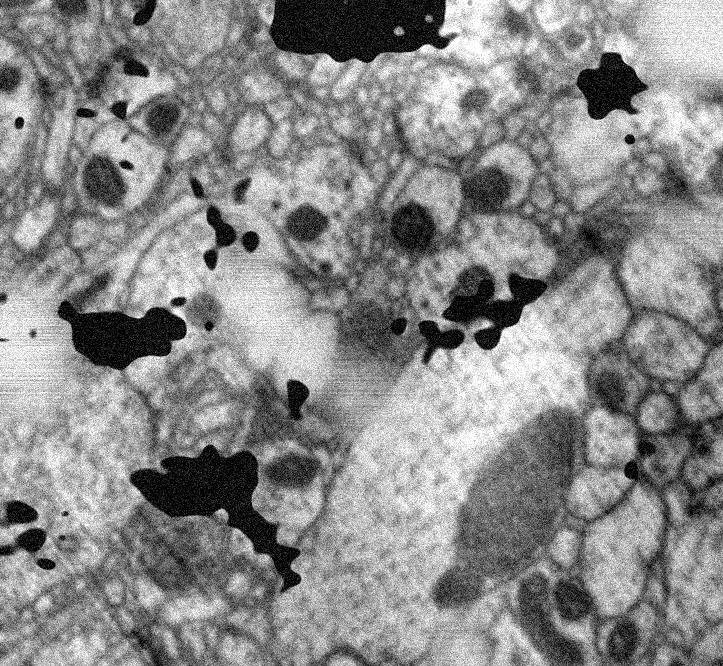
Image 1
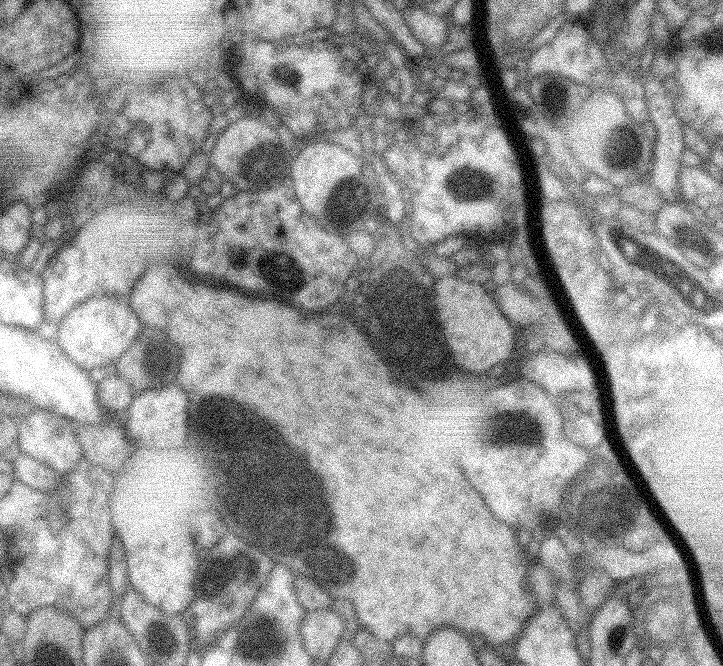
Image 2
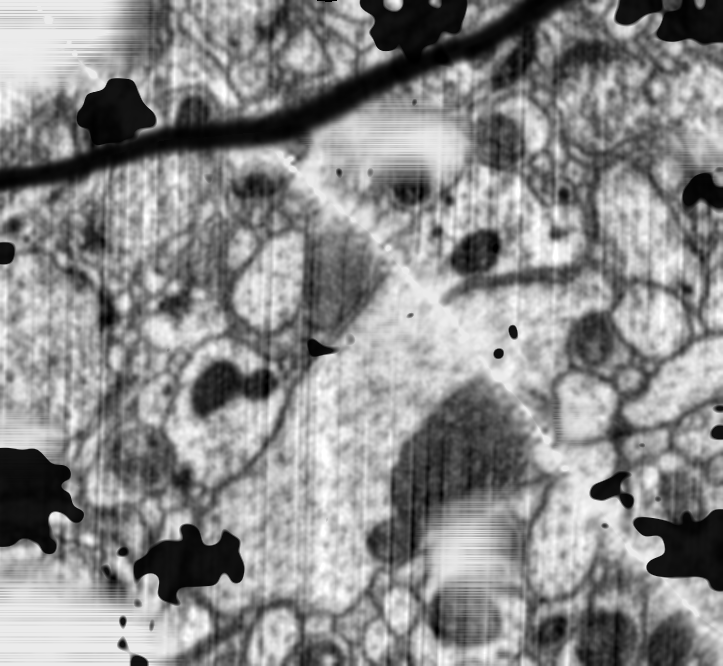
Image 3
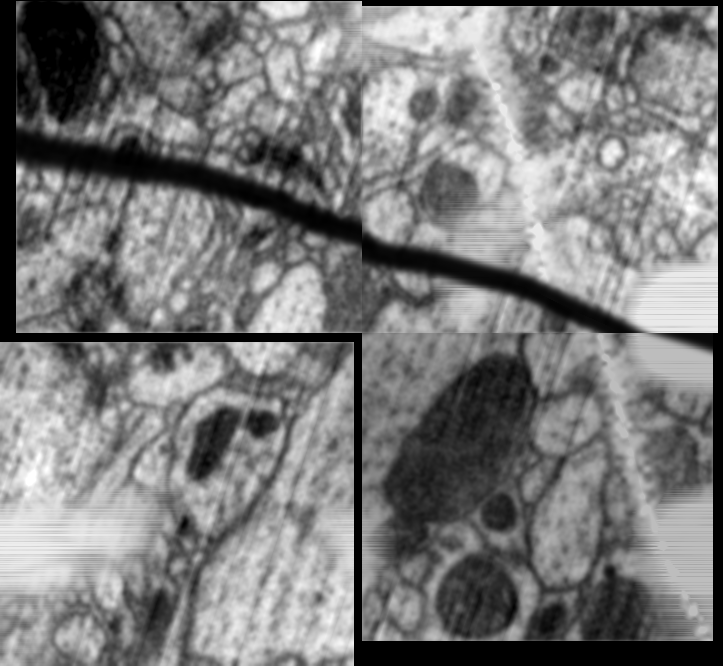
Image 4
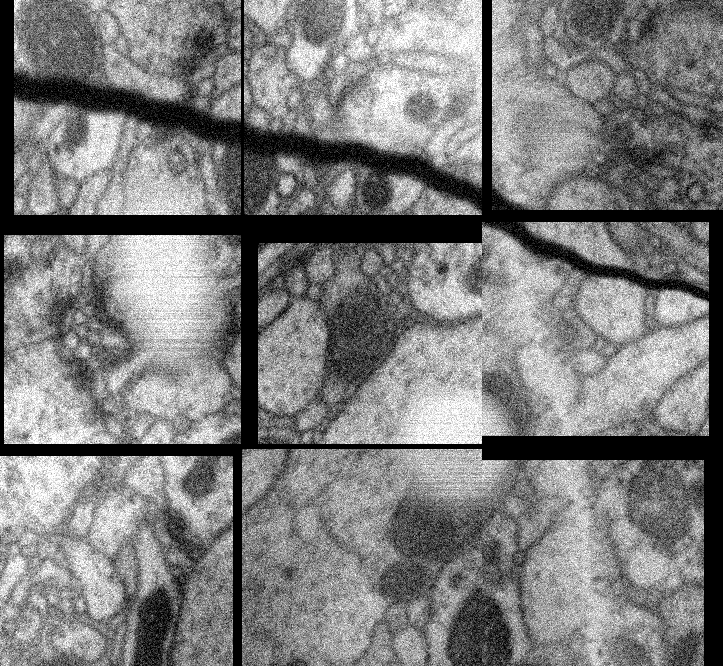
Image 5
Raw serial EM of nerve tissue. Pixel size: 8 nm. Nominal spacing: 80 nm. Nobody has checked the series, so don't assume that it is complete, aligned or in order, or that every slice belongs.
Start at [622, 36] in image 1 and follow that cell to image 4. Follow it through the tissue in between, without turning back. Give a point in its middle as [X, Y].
[583, 90]

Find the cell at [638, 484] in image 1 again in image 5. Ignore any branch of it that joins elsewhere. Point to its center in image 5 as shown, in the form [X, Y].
[561, 573]

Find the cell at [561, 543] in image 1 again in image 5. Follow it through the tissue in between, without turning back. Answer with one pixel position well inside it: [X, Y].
[530, 529]

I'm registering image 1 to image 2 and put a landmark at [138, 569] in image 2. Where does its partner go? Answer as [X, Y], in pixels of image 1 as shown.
[635, 581]

